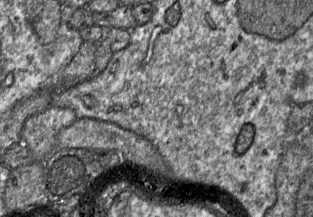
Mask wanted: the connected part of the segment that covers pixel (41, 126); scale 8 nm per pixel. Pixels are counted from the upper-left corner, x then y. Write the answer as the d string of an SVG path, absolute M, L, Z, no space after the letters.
M48 106L44 111L27 118L21 132L21 141L34 155L34 161L43 161L56 148L59 131L77 120L72 108Z

